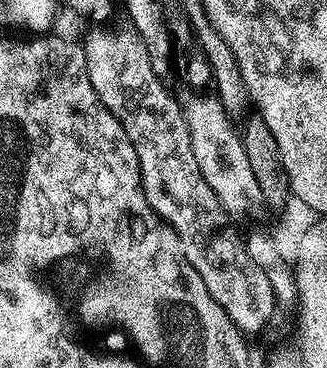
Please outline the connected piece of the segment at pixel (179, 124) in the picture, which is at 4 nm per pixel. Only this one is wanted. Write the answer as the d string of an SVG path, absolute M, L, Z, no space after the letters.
M91 26L84 38L88 77L102 104L124 125L124 133L128 133L128 141L136 149L148 203L180 237L184 257L204 277L208 293L225 309L238 330L264 330L276 312L272 285L268 285L264 269L248 257L246 240L241 234L238 236L235 220L220 205L212 185L204 181L196 157L192 157L192 141L181 102L175 96L173 99L163 79L152 73L148 49L133 26L108 26Z

